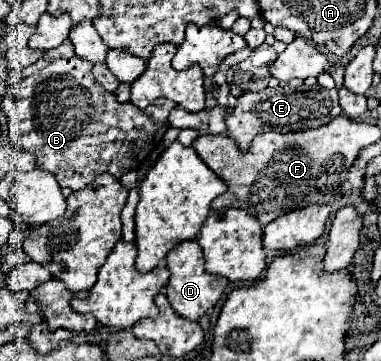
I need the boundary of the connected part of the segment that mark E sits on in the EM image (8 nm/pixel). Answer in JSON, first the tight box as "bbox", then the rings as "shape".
{"bbox":[227,80,341,150],"shape":[[[291,80],[287,86],[265,88],[263,92],[247,92],[243,98],[237,98],[237,106],[233,108],[233,116],[227,118],[227,132],[235,138],[241,150],[249,150],[251,140],[263,132],[299,132],[309,128],[319,128],[331,122],[335,116],[341,114],[341,106],[337,102],[337,88],[333,92],[315,86],[305,92],[305,84],[301,80]]]}

